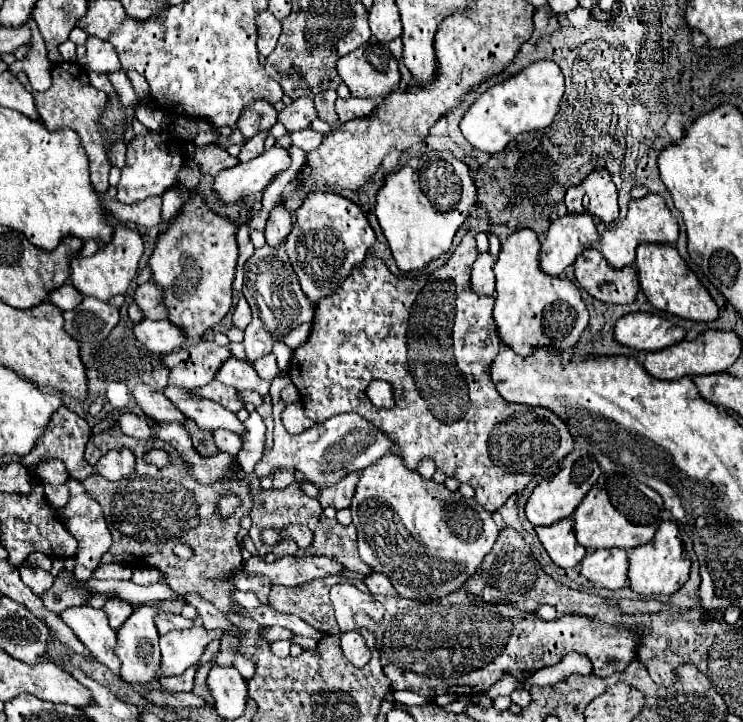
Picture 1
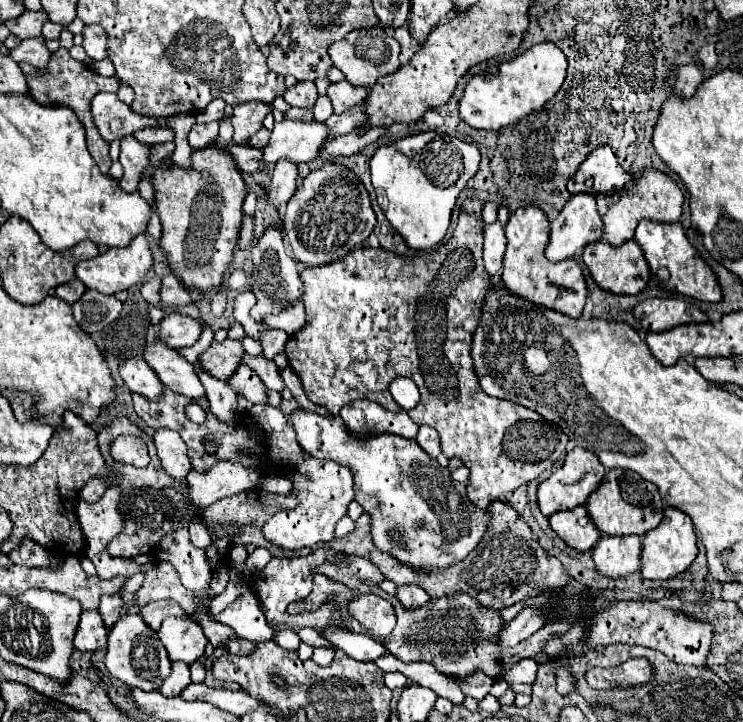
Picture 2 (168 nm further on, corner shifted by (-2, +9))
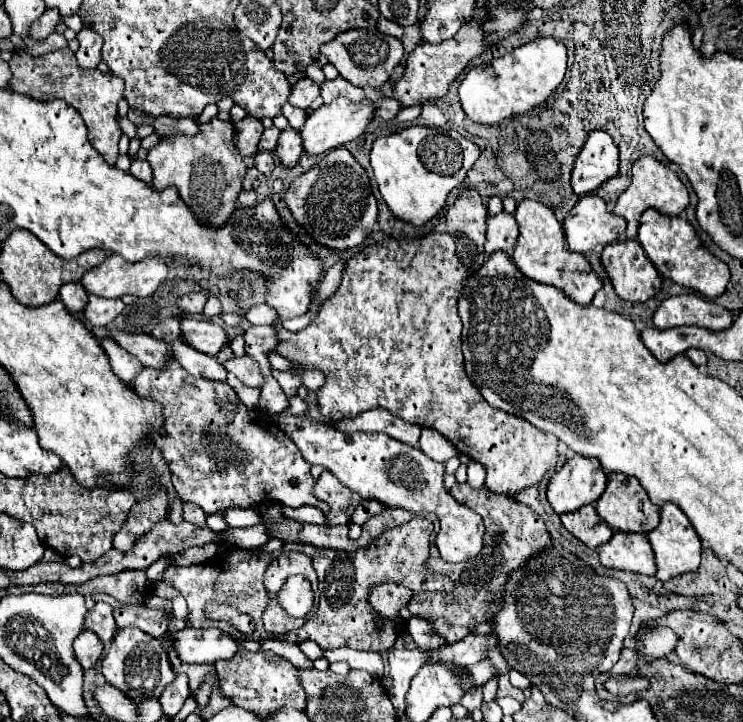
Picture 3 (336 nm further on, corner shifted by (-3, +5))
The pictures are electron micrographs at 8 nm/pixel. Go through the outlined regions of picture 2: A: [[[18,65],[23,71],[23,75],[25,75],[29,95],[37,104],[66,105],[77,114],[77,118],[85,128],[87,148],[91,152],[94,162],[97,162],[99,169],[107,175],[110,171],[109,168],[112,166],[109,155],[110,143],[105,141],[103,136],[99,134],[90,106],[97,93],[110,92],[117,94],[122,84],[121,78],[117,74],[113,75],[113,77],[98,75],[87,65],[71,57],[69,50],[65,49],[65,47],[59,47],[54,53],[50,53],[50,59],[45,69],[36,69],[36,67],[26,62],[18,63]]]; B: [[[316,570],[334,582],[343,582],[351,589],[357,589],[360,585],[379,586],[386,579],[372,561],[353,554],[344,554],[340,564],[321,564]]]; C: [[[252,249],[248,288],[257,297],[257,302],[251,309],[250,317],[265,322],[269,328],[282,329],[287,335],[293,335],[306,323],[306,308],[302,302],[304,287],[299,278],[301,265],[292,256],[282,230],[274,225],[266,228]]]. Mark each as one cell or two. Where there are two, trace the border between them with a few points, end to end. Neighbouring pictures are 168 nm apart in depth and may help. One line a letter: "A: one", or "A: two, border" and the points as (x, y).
A: one
B: one
C: two, border (301, 300), (297, 299), (289, 302), (275, 313), (266, 313), (262, 317), (262, 321)

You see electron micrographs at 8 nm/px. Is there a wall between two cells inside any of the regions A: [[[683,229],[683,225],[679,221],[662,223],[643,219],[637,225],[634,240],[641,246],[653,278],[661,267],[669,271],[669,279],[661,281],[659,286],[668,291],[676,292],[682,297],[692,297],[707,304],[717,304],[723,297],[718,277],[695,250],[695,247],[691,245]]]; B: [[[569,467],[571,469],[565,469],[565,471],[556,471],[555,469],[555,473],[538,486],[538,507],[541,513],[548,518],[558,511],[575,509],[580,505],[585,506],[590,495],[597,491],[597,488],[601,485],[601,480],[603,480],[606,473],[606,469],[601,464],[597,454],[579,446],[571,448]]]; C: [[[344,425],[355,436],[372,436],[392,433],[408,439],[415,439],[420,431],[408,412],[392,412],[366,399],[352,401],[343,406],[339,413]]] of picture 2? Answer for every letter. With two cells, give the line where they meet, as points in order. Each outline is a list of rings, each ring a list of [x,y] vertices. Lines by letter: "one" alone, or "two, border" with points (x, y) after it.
A: one
B: one
C: one

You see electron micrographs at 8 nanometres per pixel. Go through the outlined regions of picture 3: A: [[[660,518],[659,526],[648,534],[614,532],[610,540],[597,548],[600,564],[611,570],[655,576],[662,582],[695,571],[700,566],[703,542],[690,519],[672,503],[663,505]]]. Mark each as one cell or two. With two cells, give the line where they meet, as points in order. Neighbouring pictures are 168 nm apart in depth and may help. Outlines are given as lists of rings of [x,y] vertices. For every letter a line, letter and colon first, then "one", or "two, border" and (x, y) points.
A: two, border (647, 534), (646, 538), (651, 546), (654, 557), (655, 575)

